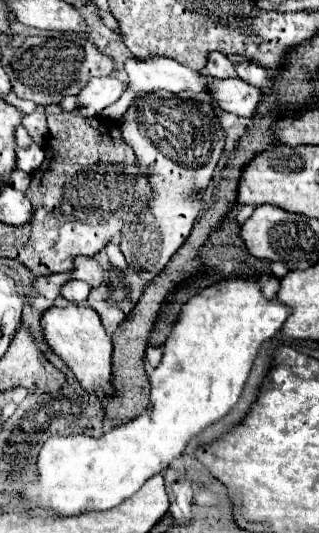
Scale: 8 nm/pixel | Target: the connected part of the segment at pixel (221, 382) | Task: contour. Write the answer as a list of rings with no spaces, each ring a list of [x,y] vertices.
[[[232,278],[208,286],[192,296],[182,306],[178,322],[162,346],[164,358],[160,366],[150,372],[152,390],[146,412],[118,428],[112,428],[100,438],[78,434],[50,438],[38,456],[38,480],[22,488],[22,498],[34,506],[52,508],[58,516],[76,516],[88,510],[108,510],[130,498],[150,476],[178,460],[192,436],[200,434],[204,428],[230,412],[242,394],[258,348],[282,328],[290,312],[292,310],[286,304],[280,304],[276,298],[266,300],[256,280]]]

